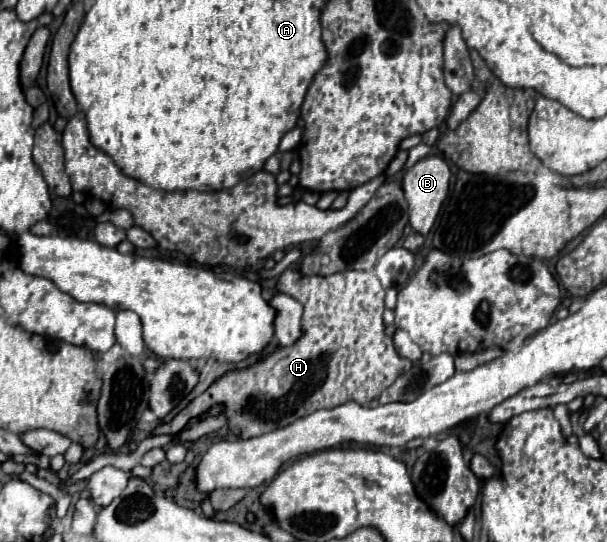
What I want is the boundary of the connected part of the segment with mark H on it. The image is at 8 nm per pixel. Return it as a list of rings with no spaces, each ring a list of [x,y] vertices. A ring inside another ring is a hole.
[[[288,269],[276,287],[278,293],[294,297],[304,307],[300,339],[290,347],[278,347],[246,369],[226,371],[170,423],[158,425],[154,435],[176,435],[190,419],[202,417],[214,405],[222,405],[230,433],[242,439],[258,437],[318,409],[334,409],[348,401],[368,407],[400,373],[412,367],[408,359],[396,353],[392,339],[384,333],[384,287],[372,273],[342,271],[328,277],[306,277]],[[270,377],[276,377],[280,387],[266,387]]]

